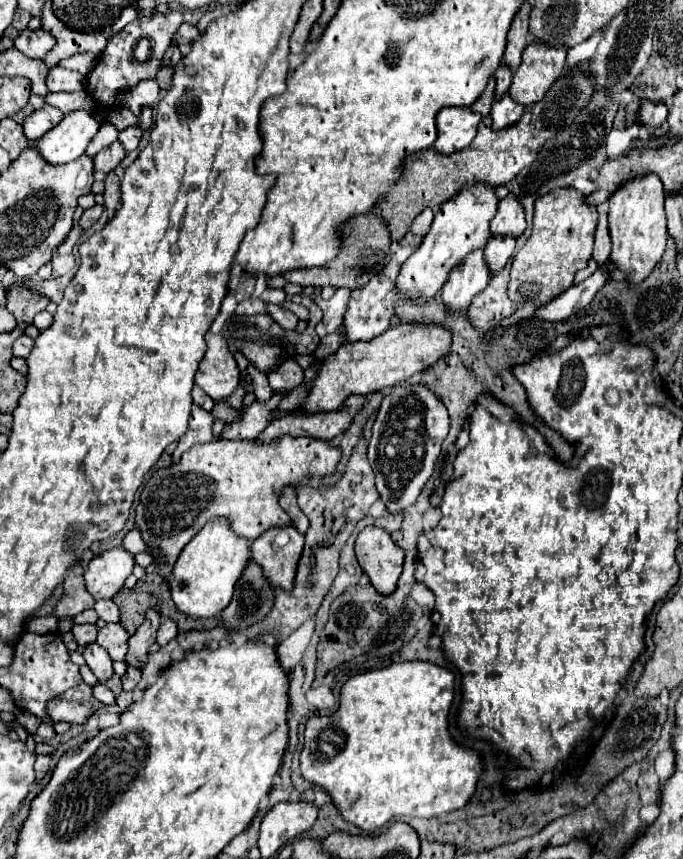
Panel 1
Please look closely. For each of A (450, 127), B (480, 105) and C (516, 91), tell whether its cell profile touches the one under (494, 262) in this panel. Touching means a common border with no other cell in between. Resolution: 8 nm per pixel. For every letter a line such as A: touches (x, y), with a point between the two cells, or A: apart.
A: apart
B: apart
C: apart

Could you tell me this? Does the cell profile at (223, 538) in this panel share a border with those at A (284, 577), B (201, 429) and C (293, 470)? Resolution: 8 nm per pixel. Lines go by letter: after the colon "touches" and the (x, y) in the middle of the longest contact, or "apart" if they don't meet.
A: touches (251, 551)
B: apart
C: touches (198, 532)

